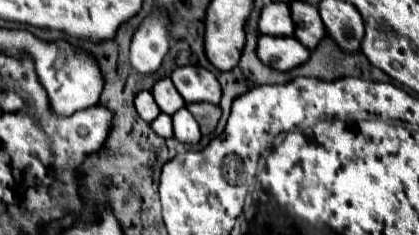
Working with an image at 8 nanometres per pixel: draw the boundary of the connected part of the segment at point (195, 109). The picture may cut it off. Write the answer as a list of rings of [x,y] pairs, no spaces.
[[[190,103],[190,105],[186,105],[186,109],[198,121],[200,131],[204,135],[208,135],[208,133],[212,133],[216,129],[218,119],[220,119],[220,107],[218,105],[212,105],[212,103]]]

